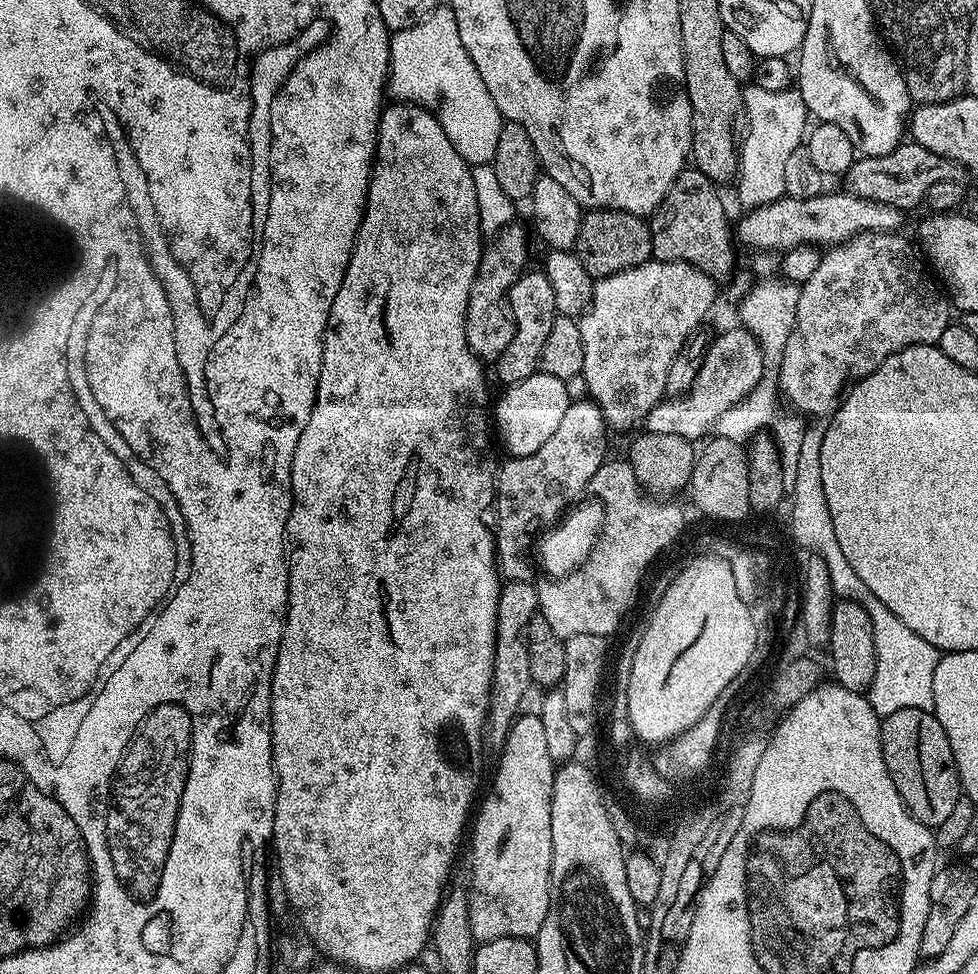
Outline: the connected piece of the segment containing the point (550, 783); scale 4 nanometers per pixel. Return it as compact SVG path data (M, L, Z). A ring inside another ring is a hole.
M539 715L517 716L510 726L510 734L506 734L504 746L499 749L498 756L500 765L496 768L496 781L493 782L488 797L479 801L478 811L470 828L472 892L470 888L467 898L470 930L472 939L476 942L494 938L532 940L542 930L542 922L546 922L546 910L550 906L550 798L554 790L557 765L550 758L550 749Z

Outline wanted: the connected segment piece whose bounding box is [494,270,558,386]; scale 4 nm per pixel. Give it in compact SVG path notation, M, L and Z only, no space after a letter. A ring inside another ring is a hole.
M525 270L510 286L506 307L512 318L514 326L514 338L510 338L510 346L502 350L502 354L494 361L496 376L501 380L501 385L511 386L530 378L540 366L542 345L550 334L550 326L556 321L558 315L554 306L554 288L550 286L550 280L546 278L543 270Z

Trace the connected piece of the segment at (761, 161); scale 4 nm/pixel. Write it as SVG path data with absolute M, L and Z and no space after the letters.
M755 84L744 88L743 106L746 135L740 144L740 166L736 183L738 182L738 200L743 205L742 208L751 210L785 195L785 163L794 148L803 143L808 128L808 111L799 89L788 88L776 92L761 89Z

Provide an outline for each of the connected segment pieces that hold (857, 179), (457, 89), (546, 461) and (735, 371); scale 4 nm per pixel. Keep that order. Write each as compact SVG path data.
M901 142L890 154L881 156L860 156L848 167L846 173L847 191L870 202L882 202L901 210L909 210L915 204L924 204L924 195L934 182L960 180L962 169L952 160L944 160L938 154L926 150L915 142Z
M450 6L436 8L418 26L410 26L401 32L391 33L388 42L388 79L386 88L392 92L397 101L416 104L434 112L442 130L446 130L446 138L462 154L469 166L491 164L498 150L498 134L506 122L501 116L498 106L494 106L494 98L490 98L490 90L486 90L486 82L482 82L482 74L474 66L466 46L462 46L462 38L458 34L456 11Z
M595 400L574 401L562 414L562 422L558 422L554 434L550 434L534 454L514 456L499 465L494 501L494 539L496 567L505 581L533 579L534 560L524 551L533 547L532 535L535 532L536 536L552 528L558 518L563 517L588 492L590 478L598 474L598 466L602 466L606 459L604 432L604 412Z
M735 327L721 336L711 337L694 382L687 392L661 400L648 412L647 431L654 434L678 434L678 438L693 442L703 441L715 429L718 418L722 418L722 414L726 414L730 406L742 402L742 398L746 398L750 390L758 386L758 382L766 374L760 344L754 334L750 334L744 327Z

